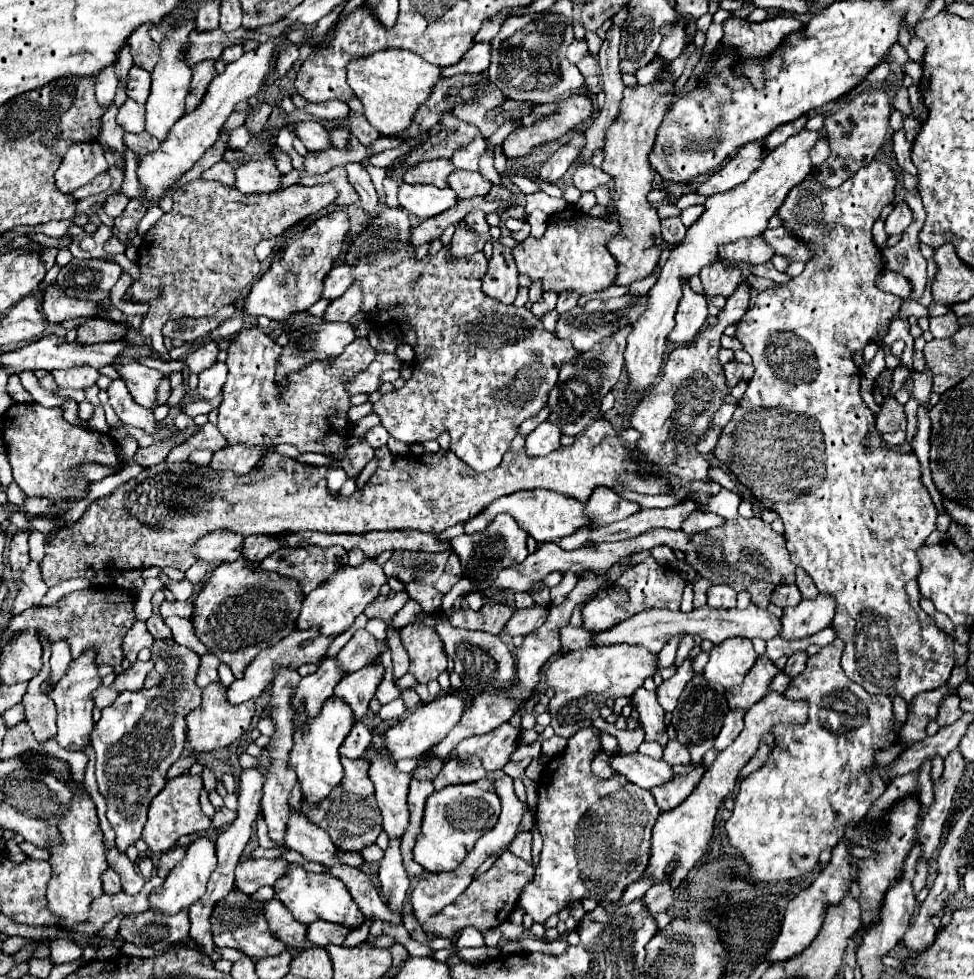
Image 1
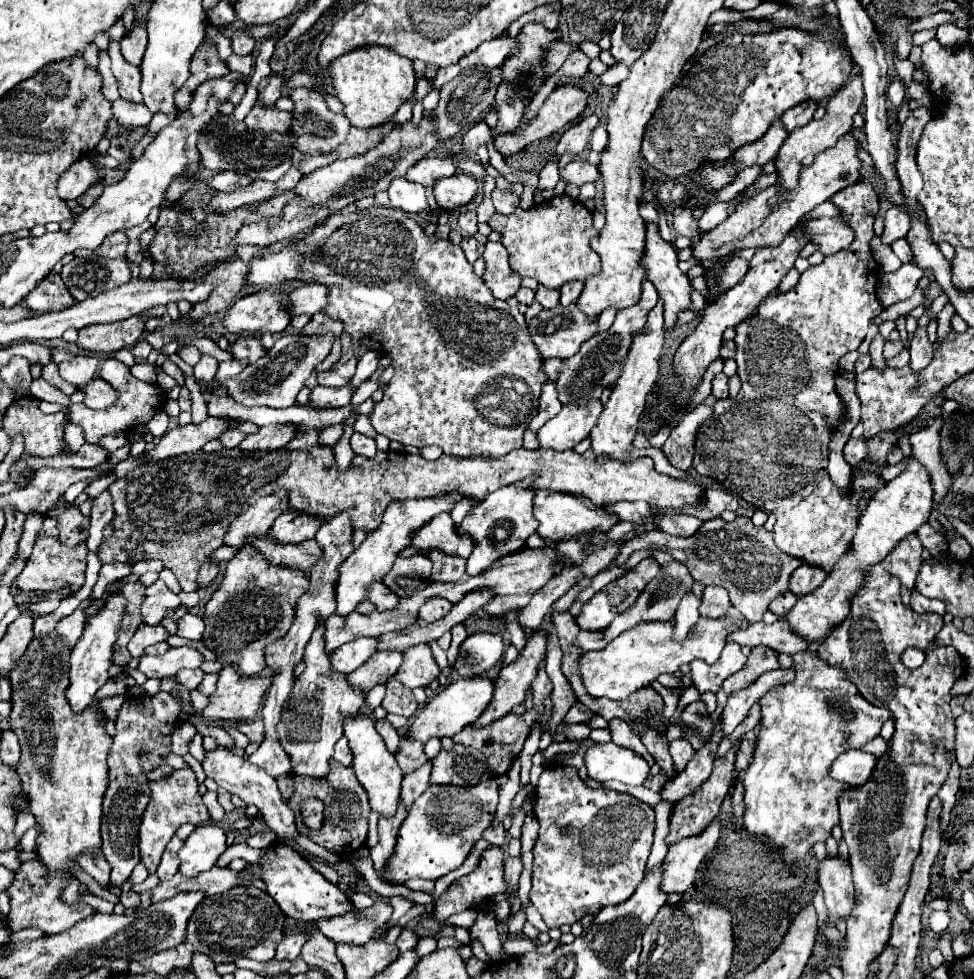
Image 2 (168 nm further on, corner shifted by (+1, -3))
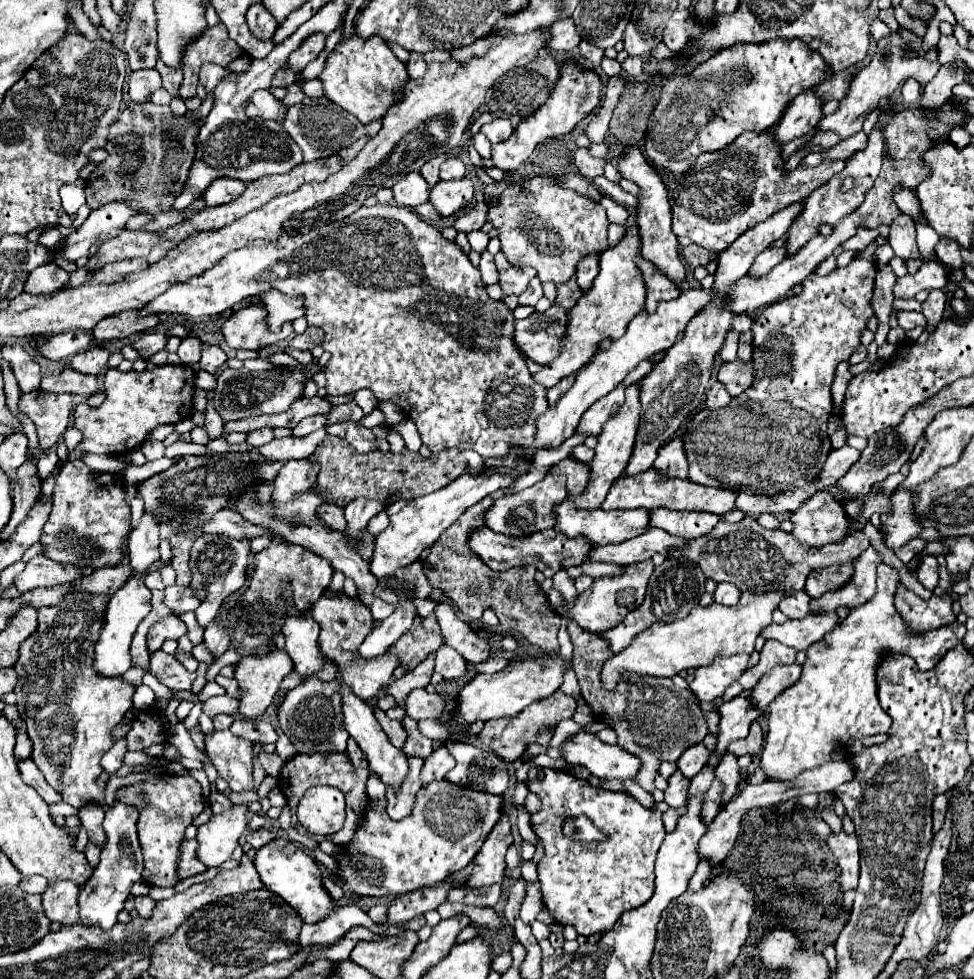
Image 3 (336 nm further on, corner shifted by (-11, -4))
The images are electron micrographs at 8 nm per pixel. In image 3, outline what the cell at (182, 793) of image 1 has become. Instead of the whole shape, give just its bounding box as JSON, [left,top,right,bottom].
[118,774,204,886]

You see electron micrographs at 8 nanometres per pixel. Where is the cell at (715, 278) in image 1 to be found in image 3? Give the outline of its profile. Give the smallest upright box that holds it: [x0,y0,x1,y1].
[748,248,784,278]

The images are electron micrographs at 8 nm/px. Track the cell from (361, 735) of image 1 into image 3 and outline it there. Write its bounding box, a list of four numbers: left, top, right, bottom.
[346,738,368,768]

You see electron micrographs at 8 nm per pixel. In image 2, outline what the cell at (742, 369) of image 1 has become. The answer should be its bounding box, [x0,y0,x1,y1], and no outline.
[712,373,728,399]

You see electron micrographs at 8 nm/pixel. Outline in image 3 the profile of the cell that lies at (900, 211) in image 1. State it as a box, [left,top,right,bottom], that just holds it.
[888,214,922,260]

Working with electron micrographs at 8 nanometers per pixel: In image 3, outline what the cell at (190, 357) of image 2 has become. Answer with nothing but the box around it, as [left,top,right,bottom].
[178,336,200,364]

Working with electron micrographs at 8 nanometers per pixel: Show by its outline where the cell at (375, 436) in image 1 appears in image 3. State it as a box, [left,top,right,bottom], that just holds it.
[326,422,378,454]

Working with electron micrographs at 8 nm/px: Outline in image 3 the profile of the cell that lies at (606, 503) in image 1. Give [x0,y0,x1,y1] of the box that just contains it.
[652,510,720,538]

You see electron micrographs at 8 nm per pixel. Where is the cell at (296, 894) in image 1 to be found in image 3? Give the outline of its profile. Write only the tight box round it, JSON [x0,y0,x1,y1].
[254,838,338,924]

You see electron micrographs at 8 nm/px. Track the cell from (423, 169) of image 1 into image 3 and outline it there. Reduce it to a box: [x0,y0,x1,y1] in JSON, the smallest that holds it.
[440,158,466,180]

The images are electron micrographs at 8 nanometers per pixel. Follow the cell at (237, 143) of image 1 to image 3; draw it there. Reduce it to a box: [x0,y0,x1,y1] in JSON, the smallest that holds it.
[246,90,286,122]

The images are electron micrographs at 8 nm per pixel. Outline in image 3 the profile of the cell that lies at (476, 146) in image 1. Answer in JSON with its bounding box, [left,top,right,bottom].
[480,118,514,144]

